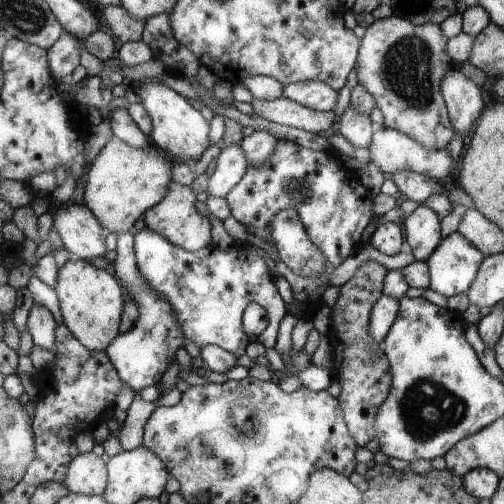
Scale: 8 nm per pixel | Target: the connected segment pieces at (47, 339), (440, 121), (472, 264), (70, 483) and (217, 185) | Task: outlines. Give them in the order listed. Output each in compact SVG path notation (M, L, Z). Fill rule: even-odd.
M34 302L27 318L27 327L32 335L33 344L53 352L57 324L55 316L46 306Z
M394 15L378 19L366 27L359 65L354 72L380 108L384 116L383 128L399 130L434 150L446 149L455 137L442 93L444 73L455 67L446 48L447 42L440 25L416 25Z
M458 231L451 233L442 240L442 244L425 261L431 280L429 288L446 298L462 294L474 282L484 257L480 249L476 248L476 245L473 245L465 236L462 236L462 233Z
M90 451L72 459L64 482L70 493L94 496L104 494L107 478L107 464Z
M240 143L226 146L221 149L221 151L218 151L217 154L215 154L215 159L217 166L214 174L208 177L206 196L212 195L225 198L225 196L241 181L241 178L247 171L249 162L247 161L246 153Z

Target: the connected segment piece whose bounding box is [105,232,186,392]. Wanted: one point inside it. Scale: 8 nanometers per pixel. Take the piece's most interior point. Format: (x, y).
(141, 355)

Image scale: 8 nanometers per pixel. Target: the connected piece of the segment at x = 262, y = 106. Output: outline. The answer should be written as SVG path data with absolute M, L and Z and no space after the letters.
M286 97L273 101L254 99L251 105L253 111L266 120L316 134L328 130L332 124L338 122L338 117L333 110L320 112L304 107L299 102L294 102Z

